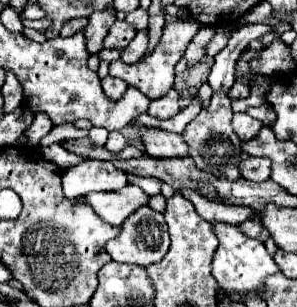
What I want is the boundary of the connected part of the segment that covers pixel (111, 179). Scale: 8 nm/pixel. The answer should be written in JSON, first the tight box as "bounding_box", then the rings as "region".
{"bounding_box":[62,159,126,199],"region":[[[88,159],[62,173],[62,187],[68,199],[78,199],[90,191],[118,191],[126,183],[126,173],[110,161]]]}

